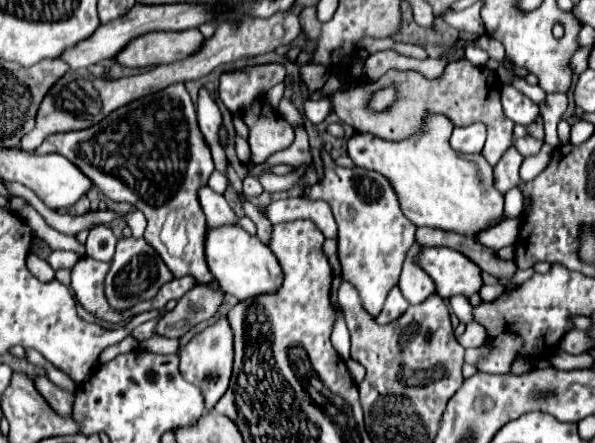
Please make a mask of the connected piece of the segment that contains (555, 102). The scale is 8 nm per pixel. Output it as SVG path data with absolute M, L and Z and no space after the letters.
M547 94L545 104L541 104L541 114L545 122L545 142L551 146L557 146L557 132L553 130L557 122L563 118L567 110L567 96L565 94Z

